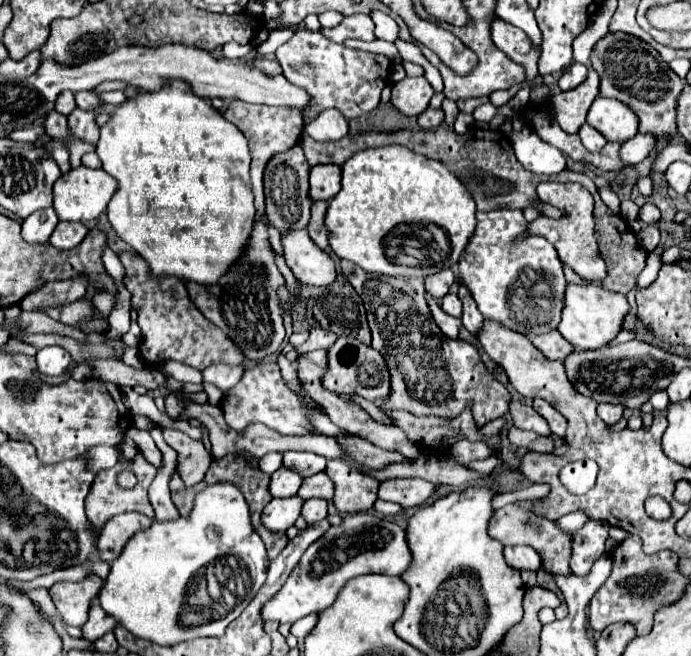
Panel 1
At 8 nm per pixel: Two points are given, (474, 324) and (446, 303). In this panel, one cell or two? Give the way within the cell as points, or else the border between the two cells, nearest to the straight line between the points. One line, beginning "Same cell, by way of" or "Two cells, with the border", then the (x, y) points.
Two cells, with the border (456, 288), (456, 293), (459, 295), (459, 298), (462, 302), (462, 316), (460, 319)

